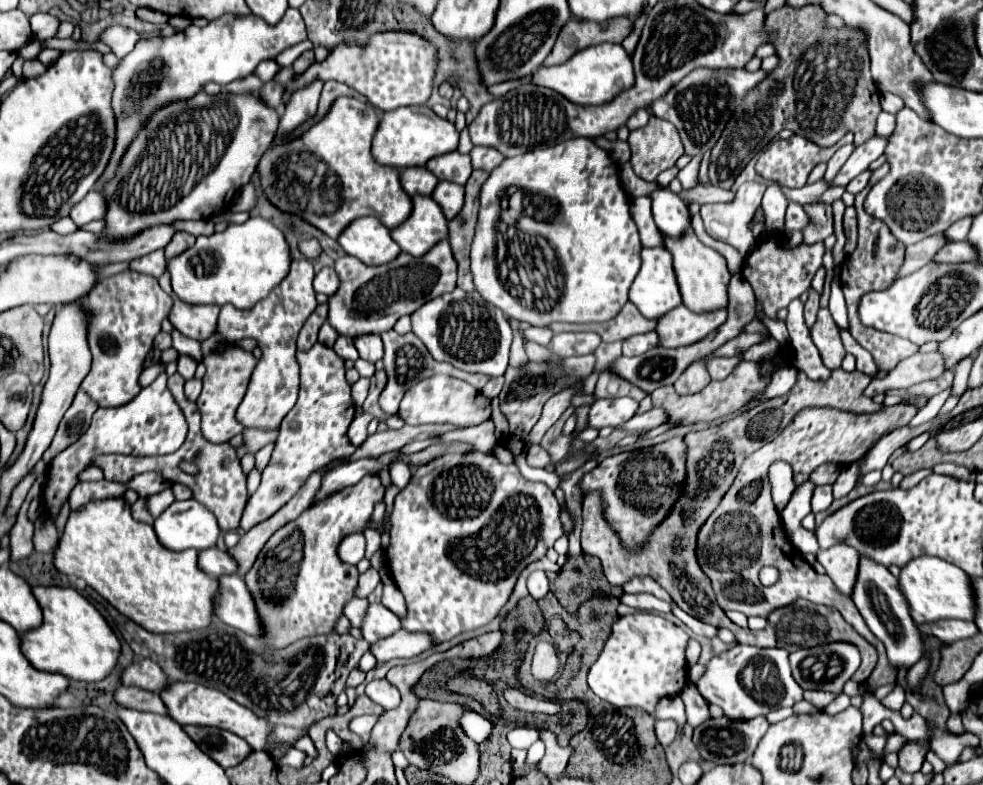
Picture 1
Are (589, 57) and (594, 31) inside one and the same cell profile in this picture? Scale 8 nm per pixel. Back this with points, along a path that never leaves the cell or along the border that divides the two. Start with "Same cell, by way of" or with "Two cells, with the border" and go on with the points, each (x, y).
Two cells, with the border (541, 67), (563, 64), (580, 50), (590, 46), (605, 43), (622, 43)

